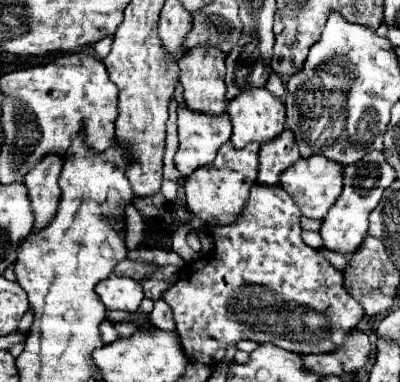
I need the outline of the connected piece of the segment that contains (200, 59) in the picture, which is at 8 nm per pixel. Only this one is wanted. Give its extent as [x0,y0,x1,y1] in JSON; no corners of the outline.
[179,47,227,115]

